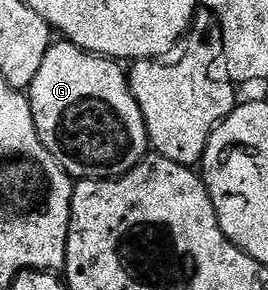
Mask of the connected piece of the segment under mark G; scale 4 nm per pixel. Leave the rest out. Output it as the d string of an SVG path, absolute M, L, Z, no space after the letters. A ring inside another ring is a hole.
M67 39L57 40L50 51L46 51L46 59L42 59L42 68L30 90L30 100L42 143L46 143L73 179L102 181L121 177L149 156L148 128L140 104L128 83L125 66L113 58L87 53Z

